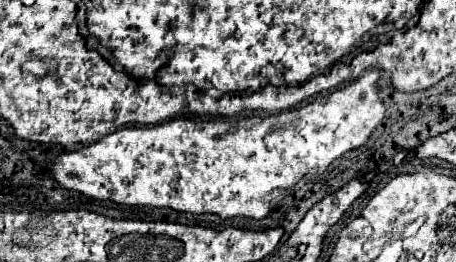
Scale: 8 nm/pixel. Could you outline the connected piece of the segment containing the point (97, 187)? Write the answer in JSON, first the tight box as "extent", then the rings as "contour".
{"extent":[49,71,385,219],"contour":[[[369,71],[361,79],[349,83],[345,87],[335,89],[329,95],[321,95],[321,97],[313,99],[313,103],[307,103],[307,105],[301,105],[301,107],[295,107],[295,109],[287,109],[287,111],[281,111],[281,113],[275,113],[275,115],[239,119],[239,123],[225,121],[225,119],[187,119],[187,117],[177,117],[177,119],[165,121],[165,123],[155,125],[155,127],[125,127],[125,129],[119,129],[119,131],[103,137],[101,141],[97,141],[97,143],[93,143],[93,145],[89,145],[85,149],[79,149],[79,151],[73,151],[73,153],[63,153],[61,157],[57,157],[53,161],[49,171],[51,171],[53,179],[57,179],[57,183],[63,185],[65,189],[79,191],[79,193],[83,193],[87,197],[93,197],[93,199],[99,199],[99,201],[115,201],[115,203],[123,203],[123,205],[171,207],[171,209],[185,211],[185,213],[195,213],[195,215],[197,213],[217,213],[223,219],[237,217],[237,215],[253,217],[253,219],[263,219],[263,217],[269,215],[269,211],[277,208],[279,201],[285,195],[293,194],[304,183],[321,175],[331,165],[333,159],[341,157],[343,153],[347,153],[347,151],[351,151],[351,149],[355,149],[359,145],[363,145],[369,139],[371,131],[381,123],[381,119],[385,115],[383,101],[377,95],[377,79],[379,77],[381,77],[379,71]]]}

